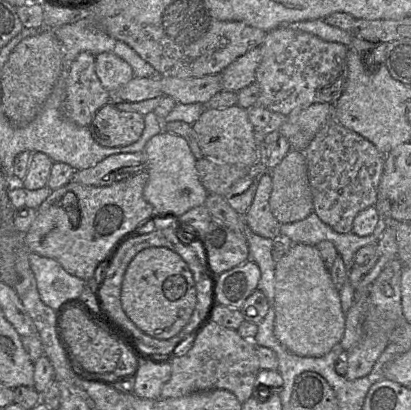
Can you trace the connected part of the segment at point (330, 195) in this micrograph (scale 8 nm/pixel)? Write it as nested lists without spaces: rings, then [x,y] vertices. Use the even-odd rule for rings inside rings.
[[[331,118],[324,124],[324,126],[317,132],[314,139],[311,141],[309,146],[303,152],[305,154],[307,162],[307,173],[312,193],[314,212],[318,215],[321,221],[330,226],[334,231],[338,233],[351,232],[355,216],[365,208],[375,206],[377,202],[378,186],[384,169],[385,154],[380,153],[370,141],[368,141],[361,135],[343,127],[334,118]]]

